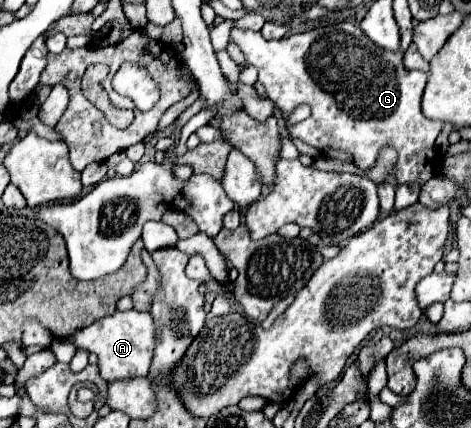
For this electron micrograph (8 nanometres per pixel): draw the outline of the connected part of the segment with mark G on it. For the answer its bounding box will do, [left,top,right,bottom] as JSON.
[230,22,442,184]

